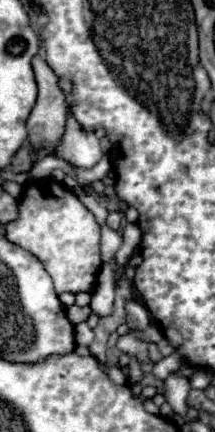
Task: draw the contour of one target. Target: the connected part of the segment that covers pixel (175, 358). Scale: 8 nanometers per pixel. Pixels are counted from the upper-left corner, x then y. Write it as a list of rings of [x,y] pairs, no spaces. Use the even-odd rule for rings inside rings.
[[[175,351],[175,353],[171,353],[169,357],[163,357],[157,365],[153,365],[153,375],[157,377],[157,379],[167,379],[171,373],[175,373],[179,367],[183,365],[183,359],[181,359],[181,355]]]

